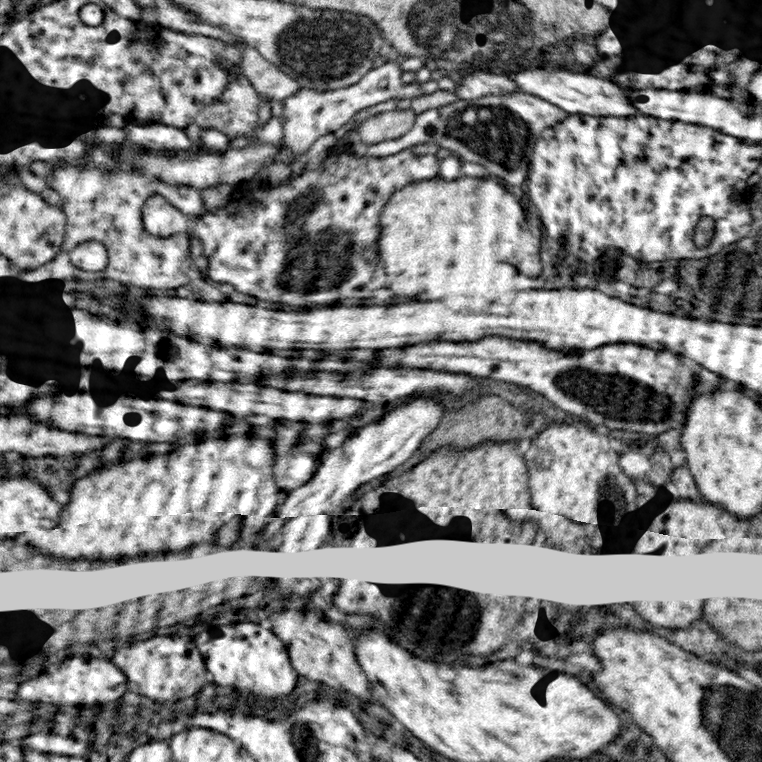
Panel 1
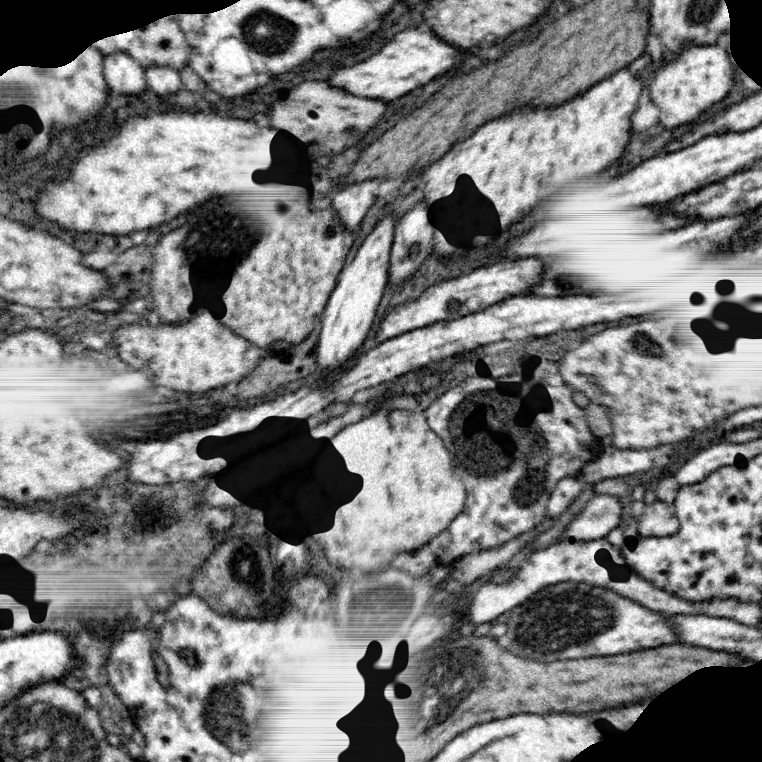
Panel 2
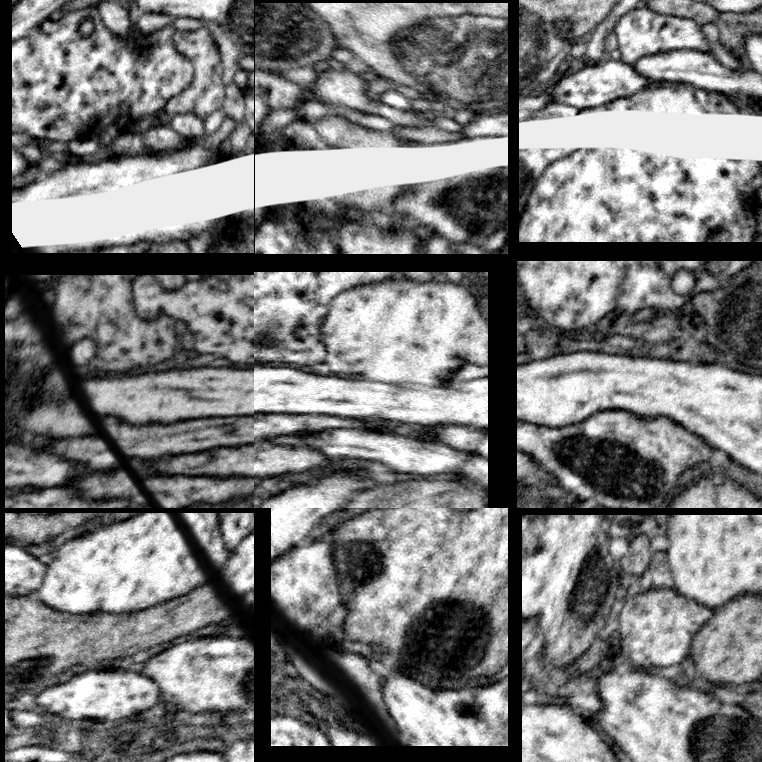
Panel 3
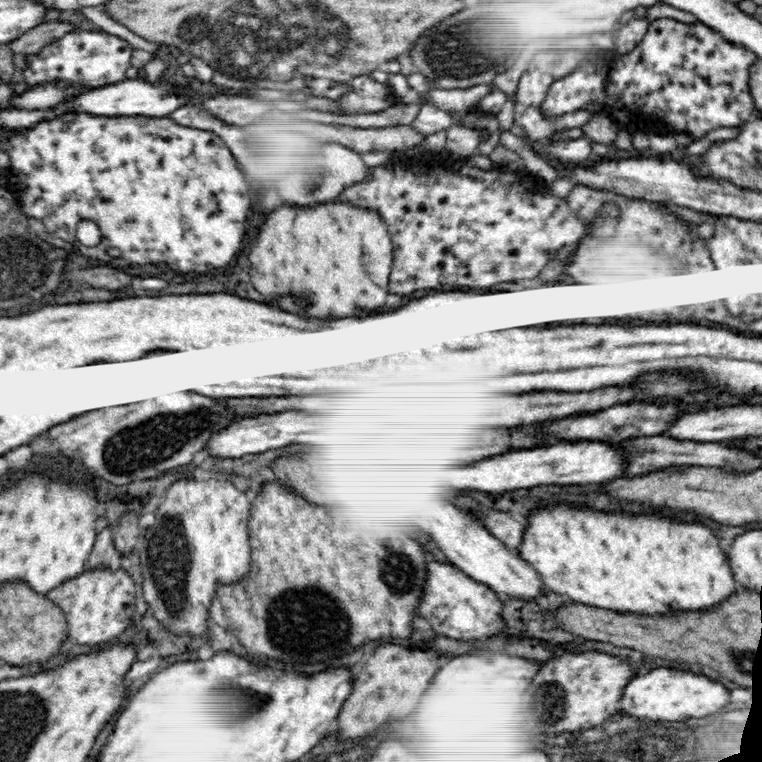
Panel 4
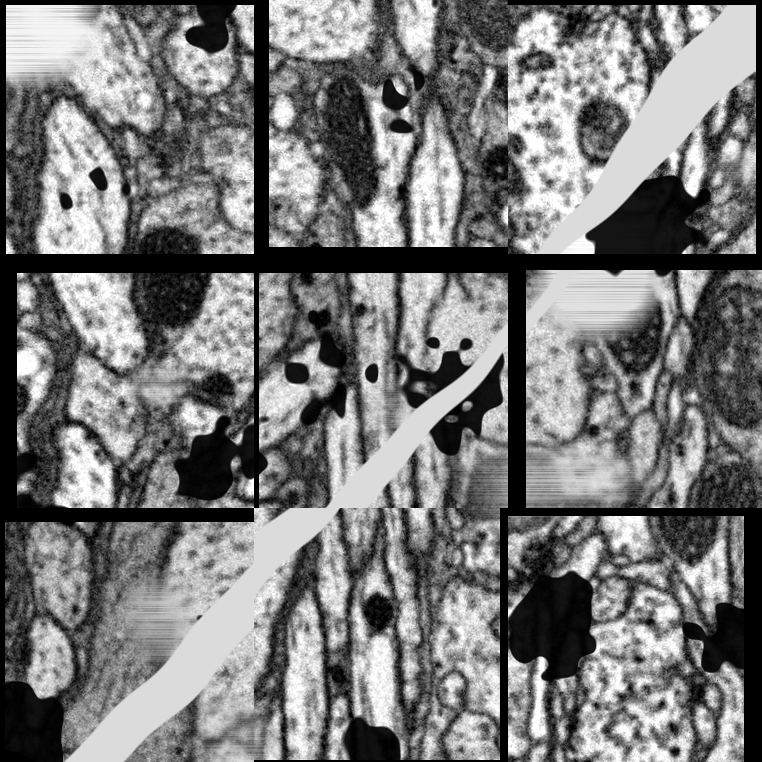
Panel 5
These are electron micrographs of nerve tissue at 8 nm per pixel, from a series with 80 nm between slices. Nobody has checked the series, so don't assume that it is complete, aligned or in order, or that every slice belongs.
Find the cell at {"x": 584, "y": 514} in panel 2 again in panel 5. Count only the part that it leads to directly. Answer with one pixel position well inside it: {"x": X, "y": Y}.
{"x": 584, "y": 559}

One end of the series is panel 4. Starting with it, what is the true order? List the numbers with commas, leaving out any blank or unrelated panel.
4, 3, 1, 5, 2

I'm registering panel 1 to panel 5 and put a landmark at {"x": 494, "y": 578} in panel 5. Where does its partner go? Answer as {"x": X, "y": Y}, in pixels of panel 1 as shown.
{"x": 206, "y": 246}

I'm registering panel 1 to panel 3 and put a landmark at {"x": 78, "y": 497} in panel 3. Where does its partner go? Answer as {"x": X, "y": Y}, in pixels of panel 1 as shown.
{"x": 81, "y": 418}

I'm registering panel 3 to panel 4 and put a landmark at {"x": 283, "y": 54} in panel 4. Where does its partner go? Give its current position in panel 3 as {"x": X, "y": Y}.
{"x": 473, "y": 76}

